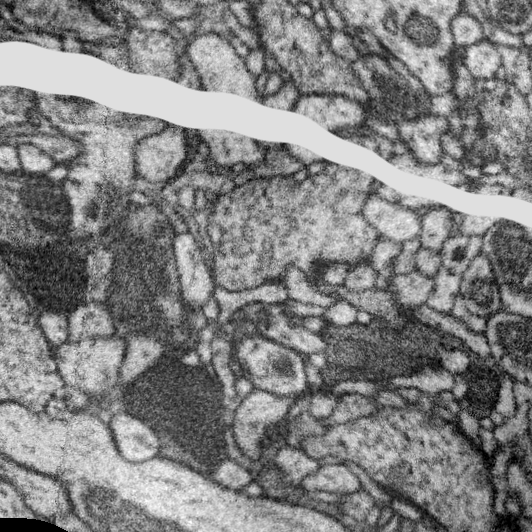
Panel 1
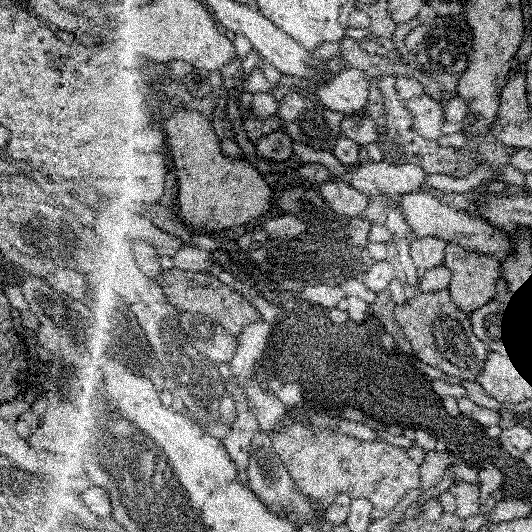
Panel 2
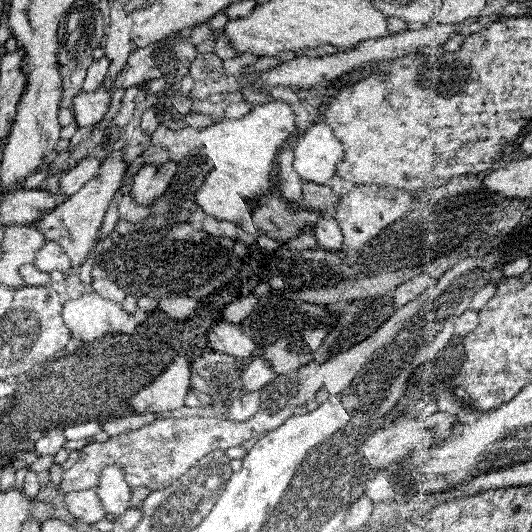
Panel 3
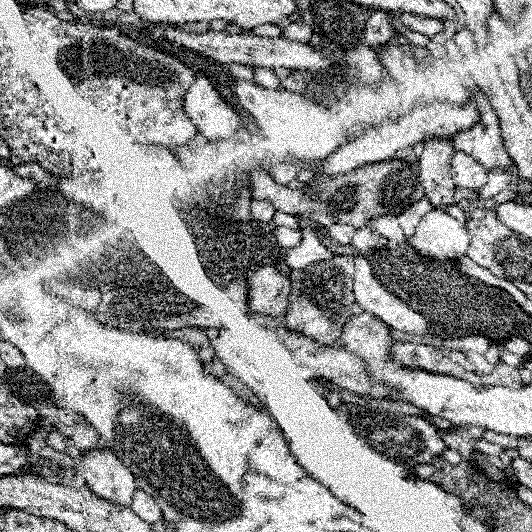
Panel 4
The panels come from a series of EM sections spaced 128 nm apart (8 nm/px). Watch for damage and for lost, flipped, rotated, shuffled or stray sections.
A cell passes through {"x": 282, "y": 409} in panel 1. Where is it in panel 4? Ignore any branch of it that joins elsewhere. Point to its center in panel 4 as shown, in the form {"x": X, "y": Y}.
{"x": 322, "y": 294}

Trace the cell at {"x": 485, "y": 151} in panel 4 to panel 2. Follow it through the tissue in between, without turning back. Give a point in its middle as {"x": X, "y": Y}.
{"x": 473, "y": 282}

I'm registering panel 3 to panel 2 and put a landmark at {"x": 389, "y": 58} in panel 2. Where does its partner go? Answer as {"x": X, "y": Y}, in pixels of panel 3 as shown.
{"x": 112, "y": 41}

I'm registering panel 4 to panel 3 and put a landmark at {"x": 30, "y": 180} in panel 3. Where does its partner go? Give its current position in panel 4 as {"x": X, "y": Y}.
{"x": 486, "y": 82}

